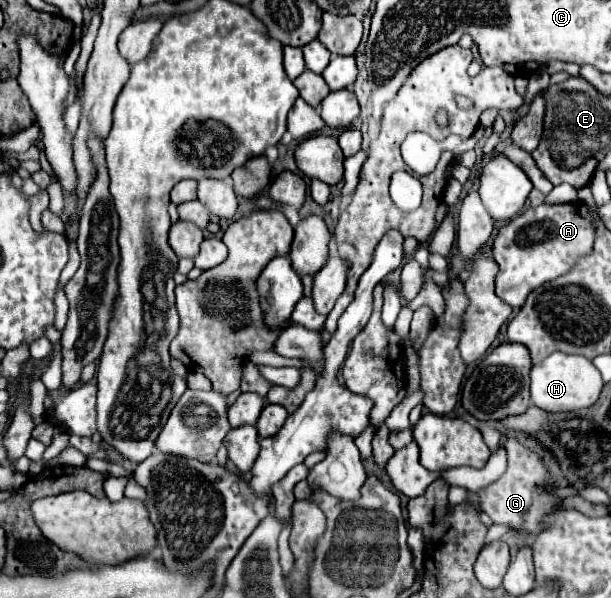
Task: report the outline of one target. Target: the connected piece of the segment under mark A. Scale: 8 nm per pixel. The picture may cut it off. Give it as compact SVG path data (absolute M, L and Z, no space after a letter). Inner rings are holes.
M582 201L562 205L540 205L536 209L522 211L498 229L498 235L492 243L492 257L500 267L496 275L496 295L502 301L506 301L512 309L520 309L528 293L532 293L542 283L566 273L574 265L574 259L578 259L578 255L586 255L592 251L594 231L594 217L588 205ZM528 227L538 227L544 235L538 233L536 237L530 235L524 241L520 241L520 233Z

